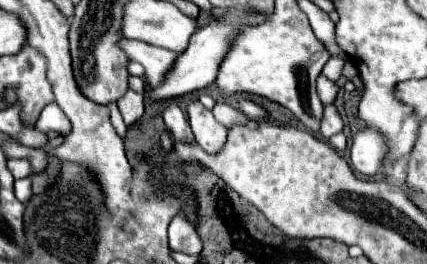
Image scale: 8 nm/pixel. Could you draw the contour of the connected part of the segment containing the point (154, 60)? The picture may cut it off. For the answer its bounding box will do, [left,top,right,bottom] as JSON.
[118,39,176,87]

